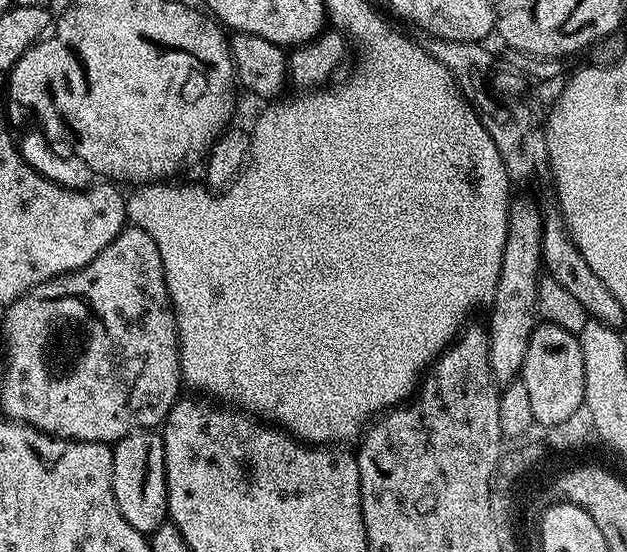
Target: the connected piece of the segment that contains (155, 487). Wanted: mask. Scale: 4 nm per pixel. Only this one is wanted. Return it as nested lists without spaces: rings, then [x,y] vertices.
[[[138,429],[112,446],[113,494],[115,503],[140,533],[152,535],[169,515],[167,507],[167,479],[165,478],[165,448],[163,436],[152,429]]]

